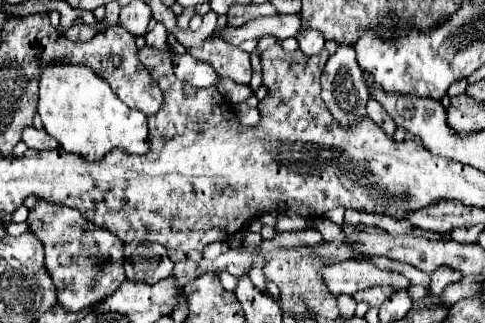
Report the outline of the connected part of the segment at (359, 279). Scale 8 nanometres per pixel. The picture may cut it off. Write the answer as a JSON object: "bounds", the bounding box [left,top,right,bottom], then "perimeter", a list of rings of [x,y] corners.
{"bounds":[321,261,409,295],"perimeter":[[[343,261],[331,267],[323,267],[321,275],[329,291],[335,295],[339,293],[353,295],[357,291],[369,289],[375,285],[389,285],[393,289],[409,287],[409,279],[403,277],[401,273],[379,269],[369,261]]]}

